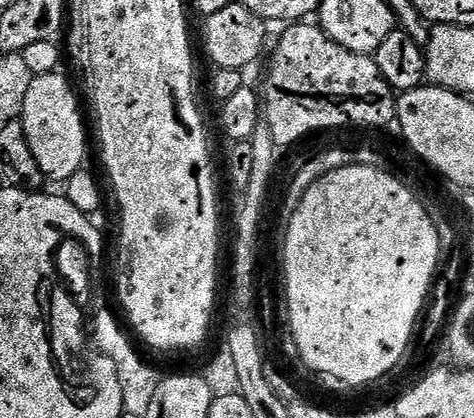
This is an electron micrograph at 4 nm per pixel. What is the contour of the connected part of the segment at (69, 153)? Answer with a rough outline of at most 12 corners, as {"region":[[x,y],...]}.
{"region":[[60,72],[37,74],[22,121],[45,179],[85,165],[84,118]]}

